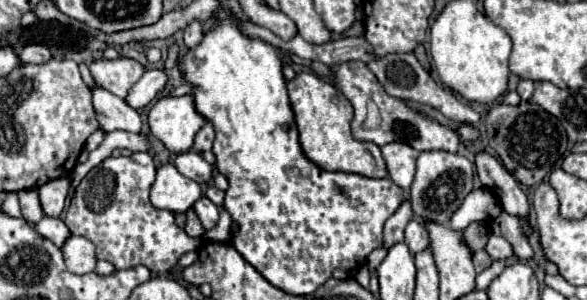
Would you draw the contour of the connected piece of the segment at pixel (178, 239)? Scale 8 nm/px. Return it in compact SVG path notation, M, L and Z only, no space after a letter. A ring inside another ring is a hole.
M135 152L131 156L109 156L75 188L65 224L75 236L89 238L97 248L97 258L115 264L117 270L143 264L151 272L171 270L181 254L197 250L201 238L191 238L183 228L177 228L171 212L157 212L149 204L149 188L155 176L155 162L149 152Z

